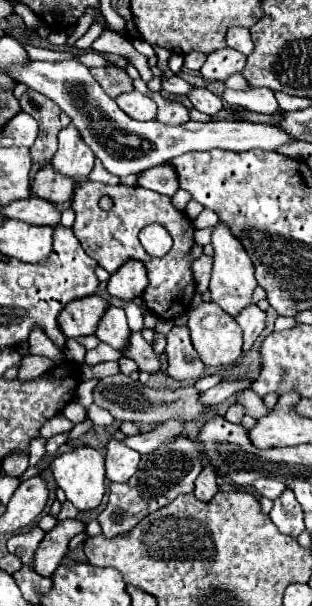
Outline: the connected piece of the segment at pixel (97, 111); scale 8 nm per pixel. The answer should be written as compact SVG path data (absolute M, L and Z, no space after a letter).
M78 59L68 61L32 61L20 71L16 71L16 81L36 89L38 93L52 99L74 123L80 131L84 143L94 151L94 155L102 161L108 173L116 177L126 177L132 173L140 173L148 167L162 165L178 155L190 151L208 151L208 149L228 149L228 151L250 151L250 149L266 149L274 151L276 147L290 143L294 139L288 137L280 127L260 125L248 121L188 121L184 125L164 125L160 121L136 121L130 119L114 99L110 99L98 81L92 77L90 69L84 67Z

